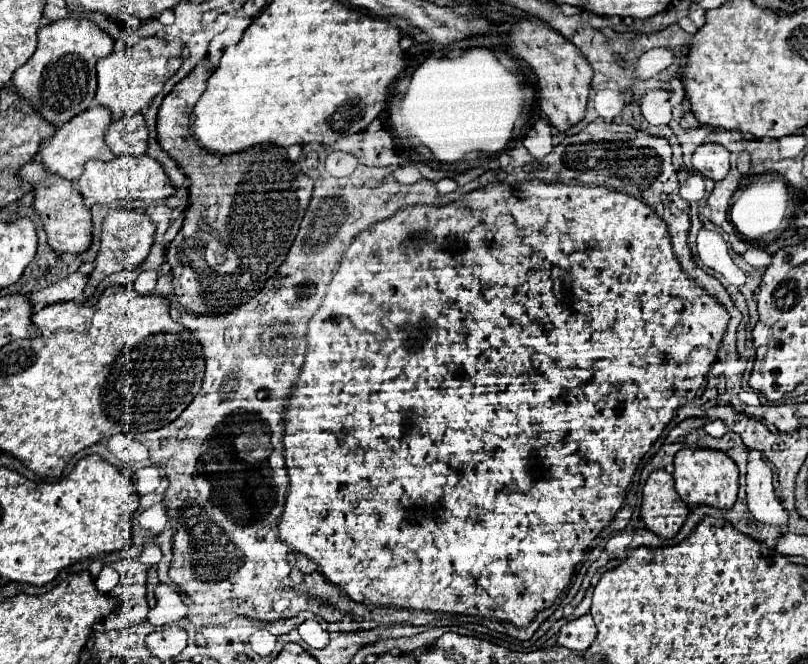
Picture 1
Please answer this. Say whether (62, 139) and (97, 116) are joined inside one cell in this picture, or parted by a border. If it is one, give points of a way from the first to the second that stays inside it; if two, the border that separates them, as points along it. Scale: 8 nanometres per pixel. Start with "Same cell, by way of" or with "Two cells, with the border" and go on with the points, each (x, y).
Same cell, by way of (78, 126)

